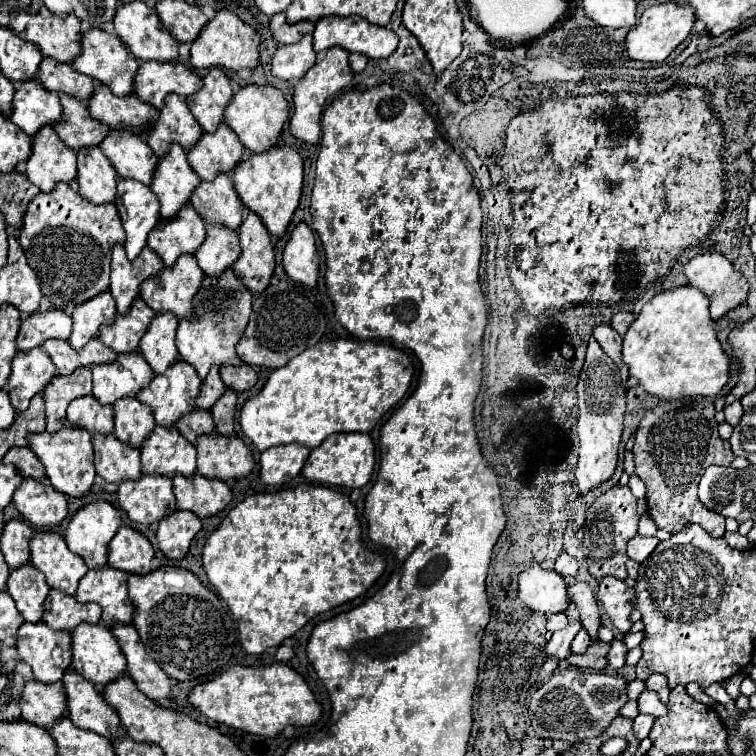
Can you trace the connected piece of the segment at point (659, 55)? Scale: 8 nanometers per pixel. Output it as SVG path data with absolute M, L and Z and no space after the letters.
M675 1L653 5L641 15L639 23L629 31L627 41L625 41L627 53L631 59L637 59L637 61L663 63L671 55L671 51L685 41L693 23L695 23L695 13L689 5L683 7L683 5L677 5Z

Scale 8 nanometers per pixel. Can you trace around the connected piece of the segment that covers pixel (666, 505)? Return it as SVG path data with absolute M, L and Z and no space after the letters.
M711 399L695 401L671 401L659 403L649 409L641 419L641 425L635 433L635 475L647 487L647 513L659 529L677 533L691 523L701 525L709 535L725 535L725 519L701 505L697 497L697 485L701 473L709 465L731 465L735 459L729 441L723 441L717 433L715 407Z

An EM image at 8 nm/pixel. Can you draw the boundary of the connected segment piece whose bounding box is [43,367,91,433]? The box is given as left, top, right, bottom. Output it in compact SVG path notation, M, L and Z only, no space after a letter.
M77 369L69 377L57 375L43 393L45 405L47 405L47 431L55 433L65 425L65 411L69 403L77 397L91 395L91 369Z

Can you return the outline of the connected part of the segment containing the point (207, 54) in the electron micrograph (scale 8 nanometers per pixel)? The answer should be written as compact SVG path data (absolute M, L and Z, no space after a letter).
M223 9L209 21L209 25L201 31L201 35L191 45L191 59L189 63L195 69L229 69L239 73L241 69L255 69L259 65L259 33L243 23L235 13Z

